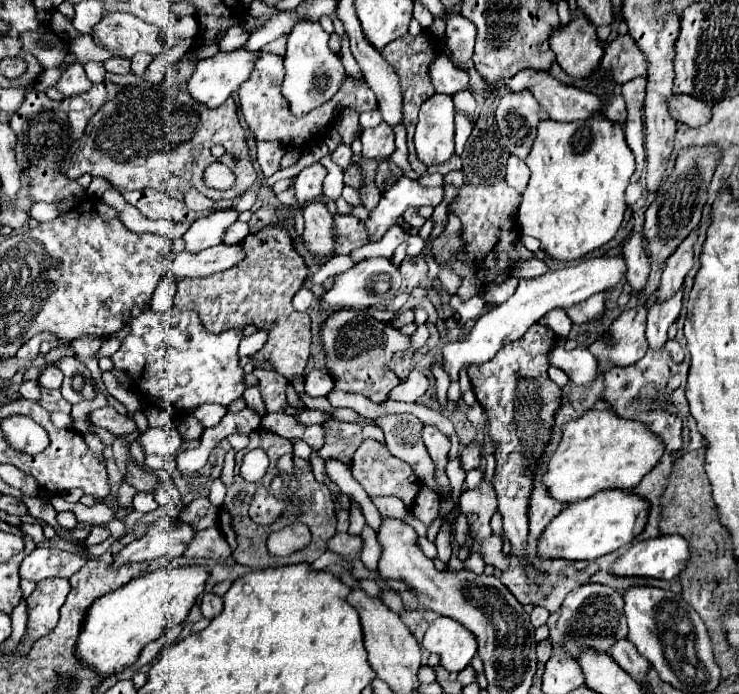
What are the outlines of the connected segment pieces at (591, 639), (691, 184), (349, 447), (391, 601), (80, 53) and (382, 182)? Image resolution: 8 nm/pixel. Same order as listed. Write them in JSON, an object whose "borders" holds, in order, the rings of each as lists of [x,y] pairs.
{"borders":[[[[580,585],[574,589],[560,607],[560,617],[554,627],[550,627],[552,649],[564,649],[574,661],[580,657],[584,649],[594,649],[598,653],[608,653],[610,647],[622,639],[626,639],[626,615],[624,615],[624,599],[618,591],[606,585]]],[[[696,145],[680,149],[672,173],[662,181],[654,201],[646,209],[644,235],[648,239],[648,251],[652,261],[664,263],[670,257],[670,253],[674,253],[674,249],[688,237],[688,233],[698,227],[708,197],[708,187],[720,159],[722,149],[718,145],[704,145],[704,147]]],[[[334,419],[324,421],[324,431],[326,431],[326,443],[324,447],[318,451],[318,455],[328,461],[328,459],[336,459],[342,461],[344,465],[350,463],[356,447],[364,441],[364,439],[376,439],[376,441],[384,441],[384,433],[376,427],[376,425],[358,425],[358,423],[340,423]]],[[[382,589],[382,601],[384,601],[392,611],[396,611],[396,613],[402,613],[402,611],[404,611],[404,605],[402,605],[400,595],[396,595],[394,591]]],[[[82,35],[82,37],[72,39],[70,53],[74,53],[74,57],[76,57],[78,63],[86,63],[86,61],[102,61],[104,63],[104,61],[108,61],[112,57],[124,57],[118,51],[110,51],[110,49],[106,49],[102,45],[92,43],[90,35]]],[[[380,161],[376,175],[374,175],[374,183],[376,183],[376,187],[390,189],[402,175],[404,175],[404,171],[398,165],[394,165],[390,161]]]]}

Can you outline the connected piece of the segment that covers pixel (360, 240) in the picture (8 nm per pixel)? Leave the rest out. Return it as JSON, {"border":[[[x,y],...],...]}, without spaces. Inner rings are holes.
{"border":[[[336,215],[334,227],[338,229],[338,253],[350,255],[354,249],[368,243],[368,233],[364,221],[354,215]]]}

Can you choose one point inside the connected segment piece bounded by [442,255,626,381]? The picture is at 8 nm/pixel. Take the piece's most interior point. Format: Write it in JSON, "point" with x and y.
{"point":[534,298]}

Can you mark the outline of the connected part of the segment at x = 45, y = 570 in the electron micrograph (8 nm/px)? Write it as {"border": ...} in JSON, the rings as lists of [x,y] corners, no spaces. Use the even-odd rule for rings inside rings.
{"border":[[[46,545],[36,547],[30,555],[24,557],[20,565],[20,577],[30,581],[42,581],[50,577],[70,577],[86,563],[86,557],[80,553],[68,553],[52,549]]]}

